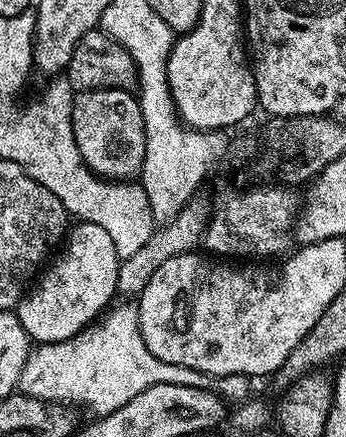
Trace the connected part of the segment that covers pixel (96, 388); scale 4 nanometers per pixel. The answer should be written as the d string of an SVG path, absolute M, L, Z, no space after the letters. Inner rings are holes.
M115 304L114 308L118 313L114 312L110 321L98 319L74 337L47 345L35 344L24 363L24 371L20 371L18 389L29 397L38 397L51 403L91 405L98 415L116 411L124 407L128 399L136 399L136 395L142 391L142 361L146 361L146 357L155 361L156 355L148 351L144 339L130 341L130 345L118 345L118 341L114 341L114 333L110 333L110 341L106 341L106 329L110 329L114 321L122 321L122 329L142 335L137 305L132 309L122 309ZM134 349L142 353L142 361L138 361L138 353L134 353Z

